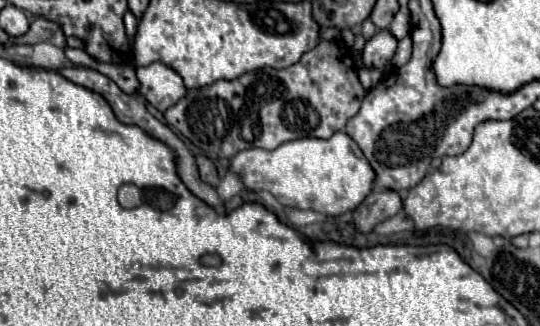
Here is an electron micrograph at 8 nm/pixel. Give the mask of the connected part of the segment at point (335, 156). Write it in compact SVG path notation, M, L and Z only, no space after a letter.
M343 131L331 139L297 139L273 151L245 149L231 159L231 171L241 177L247 191L271 191L273 197L291 209L311 209L339 217L353 211L373 187L375 173L357 143Z

